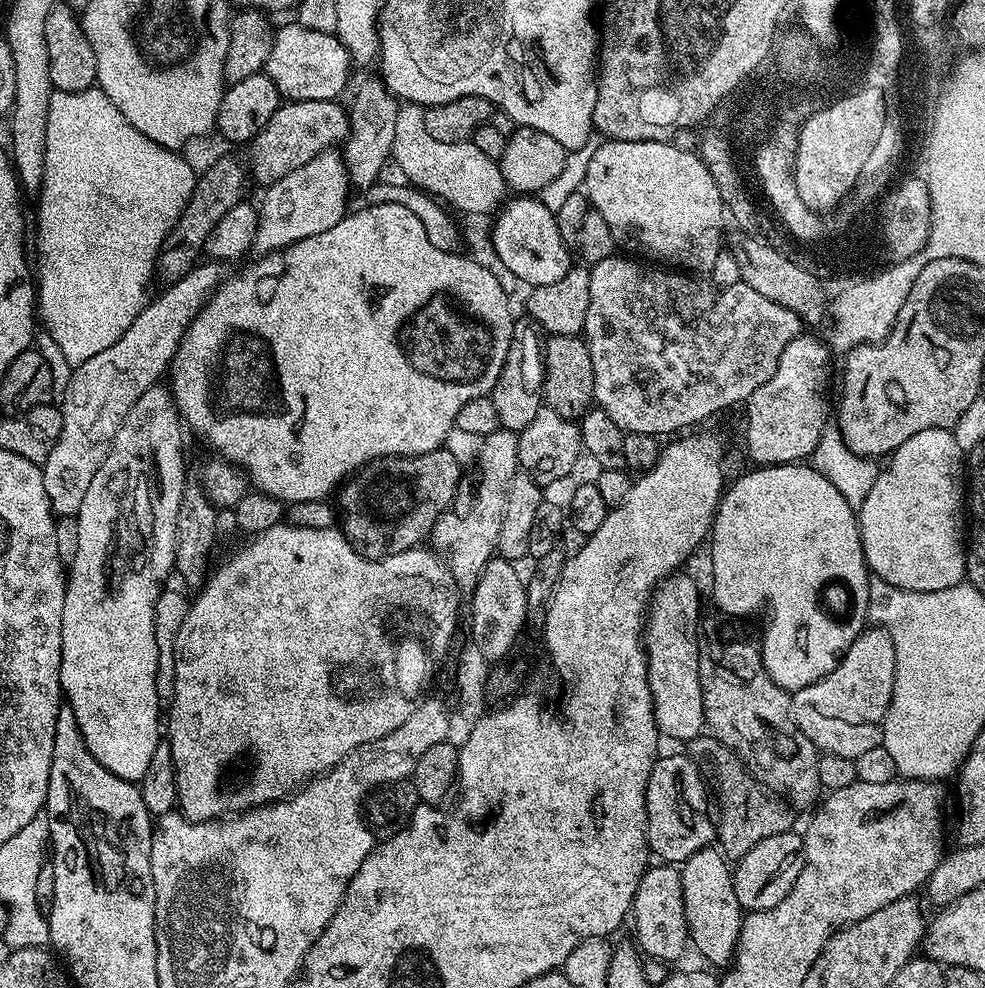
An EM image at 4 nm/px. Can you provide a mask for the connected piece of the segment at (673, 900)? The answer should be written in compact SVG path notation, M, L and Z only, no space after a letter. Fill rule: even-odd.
M663 862L649 867L634 894L630 925L636 931L634 943L645 957L671 962L689 947L688 923L682 900L680 868ZM657 867L657 868L656 868Z

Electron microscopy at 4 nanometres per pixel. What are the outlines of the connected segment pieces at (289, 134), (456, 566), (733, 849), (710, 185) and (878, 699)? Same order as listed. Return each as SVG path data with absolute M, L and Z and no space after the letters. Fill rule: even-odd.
M294 100L281 103L280 109L274 114L274 118L270 118L270 122L266 122L263 130L250 141L250 149L252 148L252 164L250 160L251 179L255 183L257 180L261 186L278 182L282 178L286 178L286 174L306 166L306 162L310 162L310 158L343 145L348 138L349 131L349 113L346 111L345 105L343 108L340 102L336 100Z
M497 428L484 437L478 458L455 485L448 511L436 519L430 537L431 547L442 554L461 593L471 593L484 567L497 555L498 529L502 526L502 510L506 506L506 486L519 468L517 433Z
M711 734L695 736L693 740L687 741L686 748L688 759L696 763L697 769L710 785L715 803L716 800L720 803L718 847L729 861L741 860L746 853L754 850L754 846L758 846L758 842L762 842L762 838L793 831L795 824L792 823L797 813L792 805L758 783L734 750L715 740Z
M605 139L596 144L594 158L590 158L590 166L586 166L582 190L588 195L591 211L602 214L606 226L610 226L617 249L676 270L687 270L692 274L711 273L714 258L718 258L722 251L720 231L724 228L724 220L726 224L726 209L710 170L706 170L695 151L687 152L676 142L662 140L622 142Z
M868 626L856 637L836 664L834 670L830 670L815 684L807 684L804 688L791 693L792 717L796 725L814 742L814 746L821 753L829 756L841 756L856 760L858 754L866 754L866 750L874 750L881 747L884 738L884 715L892 701L894 690L894 642L890 634L882 626Z

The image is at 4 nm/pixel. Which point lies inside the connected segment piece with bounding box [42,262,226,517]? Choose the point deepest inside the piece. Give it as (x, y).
(102, 390)

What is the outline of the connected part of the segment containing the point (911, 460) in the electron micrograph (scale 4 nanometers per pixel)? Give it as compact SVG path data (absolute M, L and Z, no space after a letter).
M931 428L918 430L914 438L906 438L902 446L887 457L888 465L881 467L876 474L874 486L870 486L870 494L866 494L866 502L858 509L858 523L860 525L860 541L864 547L864 557L868 563L868 571L875 579L890 582L890 586L898 586L902 590L915 592L933 592L946 590L950 586L965 583L969 553L966 551L966 453L958 446L952 431L946 428Z

